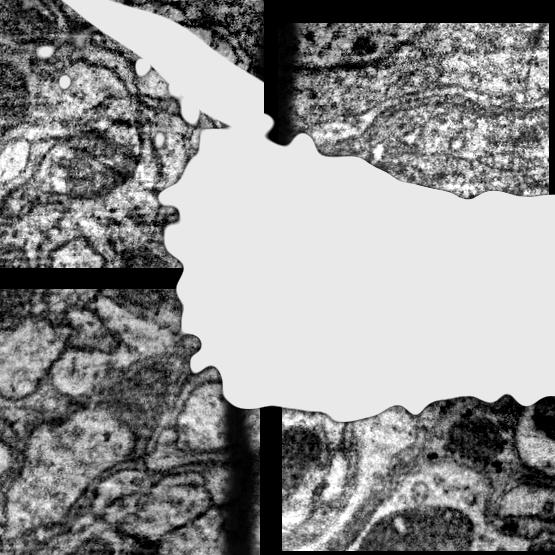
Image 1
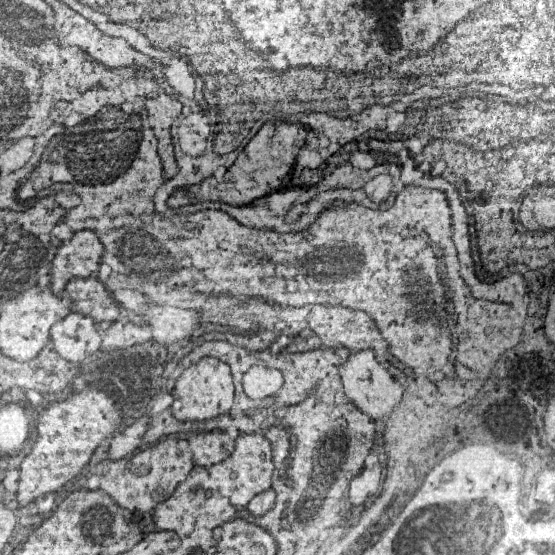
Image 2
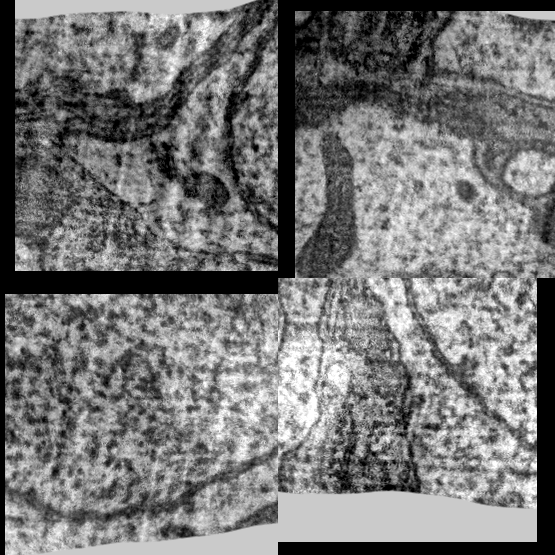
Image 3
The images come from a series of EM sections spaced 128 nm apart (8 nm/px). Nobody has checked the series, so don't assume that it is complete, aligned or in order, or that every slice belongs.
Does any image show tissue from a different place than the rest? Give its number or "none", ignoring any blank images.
3

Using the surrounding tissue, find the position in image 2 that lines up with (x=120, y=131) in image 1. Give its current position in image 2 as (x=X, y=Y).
(x=113, y=123)

